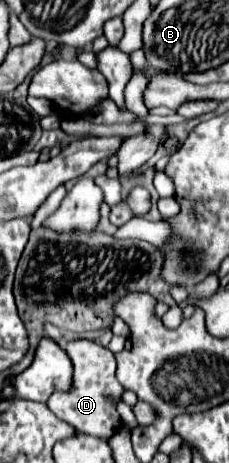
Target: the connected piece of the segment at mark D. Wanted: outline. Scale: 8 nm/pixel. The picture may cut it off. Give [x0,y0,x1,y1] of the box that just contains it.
[47,339,123,439]

